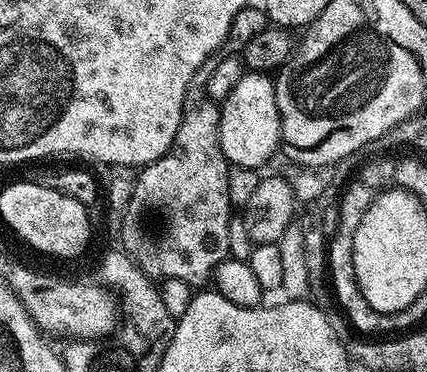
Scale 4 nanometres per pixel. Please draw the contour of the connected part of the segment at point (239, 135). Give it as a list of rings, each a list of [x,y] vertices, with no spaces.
[[[247,73],[221,103],[223,153],[234,167],[261,169],[281,142],[281,118],[274,80],[265,73]]]

